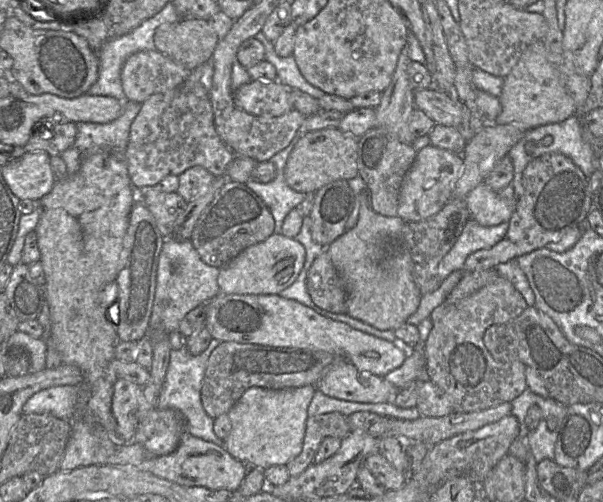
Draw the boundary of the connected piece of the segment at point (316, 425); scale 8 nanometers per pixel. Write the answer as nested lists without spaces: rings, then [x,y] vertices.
[[[332,412],[308,417],[301,453],[285,466],[290,477],[300,475],[312,463],[318,448],[326,437],[343,439],[350,432],[347,418],[341,413]]]

